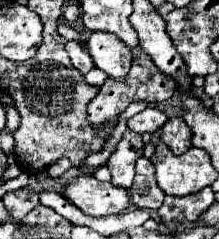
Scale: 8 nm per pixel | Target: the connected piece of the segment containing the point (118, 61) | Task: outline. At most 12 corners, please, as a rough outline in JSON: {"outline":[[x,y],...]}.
{"outline":[[93,32],[87,46],[95,66],[123,78],[133,52],[107,32]]}

